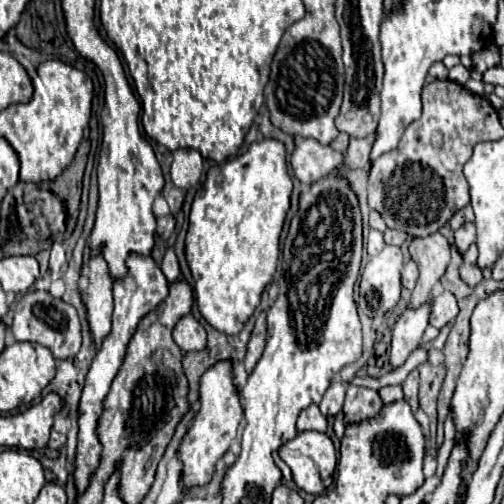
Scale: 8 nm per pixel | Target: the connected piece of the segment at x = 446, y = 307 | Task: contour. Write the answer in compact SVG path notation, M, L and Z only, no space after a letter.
M442 291L440 295L434 297L432 303L432 313L430 313L430 325L434 327L444 327L450 321L454 321L458 315L458 305L456 305L456 297L448 291Z

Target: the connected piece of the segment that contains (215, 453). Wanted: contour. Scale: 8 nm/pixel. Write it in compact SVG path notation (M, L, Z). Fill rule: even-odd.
M220 361L202 375L202 385L200 385L200 405L202 407L198 415L194 417L192 427L184 435L182 445L178 449L178 459L182 463L184 489L202 487L210 483L216 461L228 451L232 439L238 433L244 411L242 411L236 387L232 385L232 377L234 377L234 371L232 371L230 361Z

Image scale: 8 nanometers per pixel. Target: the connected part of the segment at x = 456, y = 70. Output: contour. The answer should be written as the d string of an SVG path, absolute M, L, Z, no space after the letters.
M458 64L449 70L449 79L464 85L470 78L470 72L462 65Z

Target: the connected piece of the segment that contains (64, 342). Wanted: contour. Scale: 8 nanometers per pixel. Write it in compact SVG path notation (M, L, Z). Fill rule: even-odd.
M30 291L20 297L14 309L12 321L12 335L16 341L34 341L48 347L54 359L70 359L80 349L80 321L78 313L72 305L64 303L62 299L54 299L48 291Z

